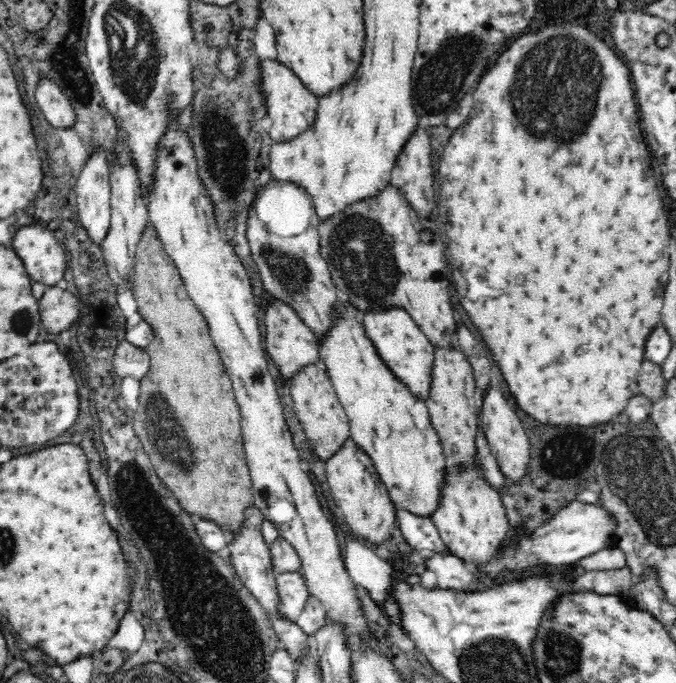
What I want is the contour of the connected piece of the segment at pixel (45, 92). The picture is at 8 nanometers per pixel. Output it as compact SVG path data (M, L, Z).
M44 78L38 84L36 100L38 100L42 114L46 116L46 120L52 124L54 129L65 128L68 130L74 124L74 120L76 120L75 109L66 100L61 88L56 86L52 80Z

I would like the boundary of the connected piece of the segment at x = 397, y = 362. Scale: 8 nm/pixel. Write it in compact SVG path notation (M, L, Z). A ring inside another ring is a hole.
M381 308L364 312L362 319L366 336L372 341L385 365L407 384L408 390L426 401L432 384L434 345L403 308Z

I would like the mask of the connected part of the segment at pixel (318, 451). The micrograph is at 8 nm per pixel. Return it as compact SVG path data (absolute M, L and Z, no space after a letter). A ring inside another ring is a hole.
M308 364L288 380L296 418L304 429L310 451L326 462L337 454L351 436L349 418L337 397L326 368L321 364Z

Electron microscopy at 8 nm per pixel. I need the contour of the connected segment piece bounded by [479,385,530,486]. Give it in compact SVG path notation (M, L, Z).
M491 385L488 386L488 390L482 397L479 418L482 420L484 434L492 450L492 455L496 457L496 463L506 477L506 483L510 486L510 484L520 481L530 464L530 442L528 442L526 432L520 424L520 418L516 416L510 402L504 398L504 394L500 390L496 390Z

